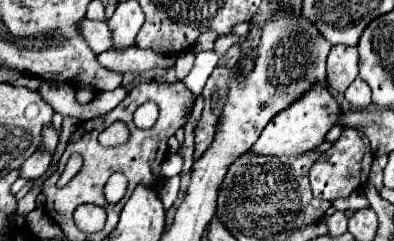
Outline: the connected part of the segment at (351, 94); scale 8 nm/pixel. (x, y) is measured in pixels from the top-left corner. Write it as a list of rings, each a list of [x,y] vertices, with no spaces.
[[[357,77],[345,90],[345,100],[353,106],[353,108],[363,110],[372,103],[372,93],[368,84]]]

